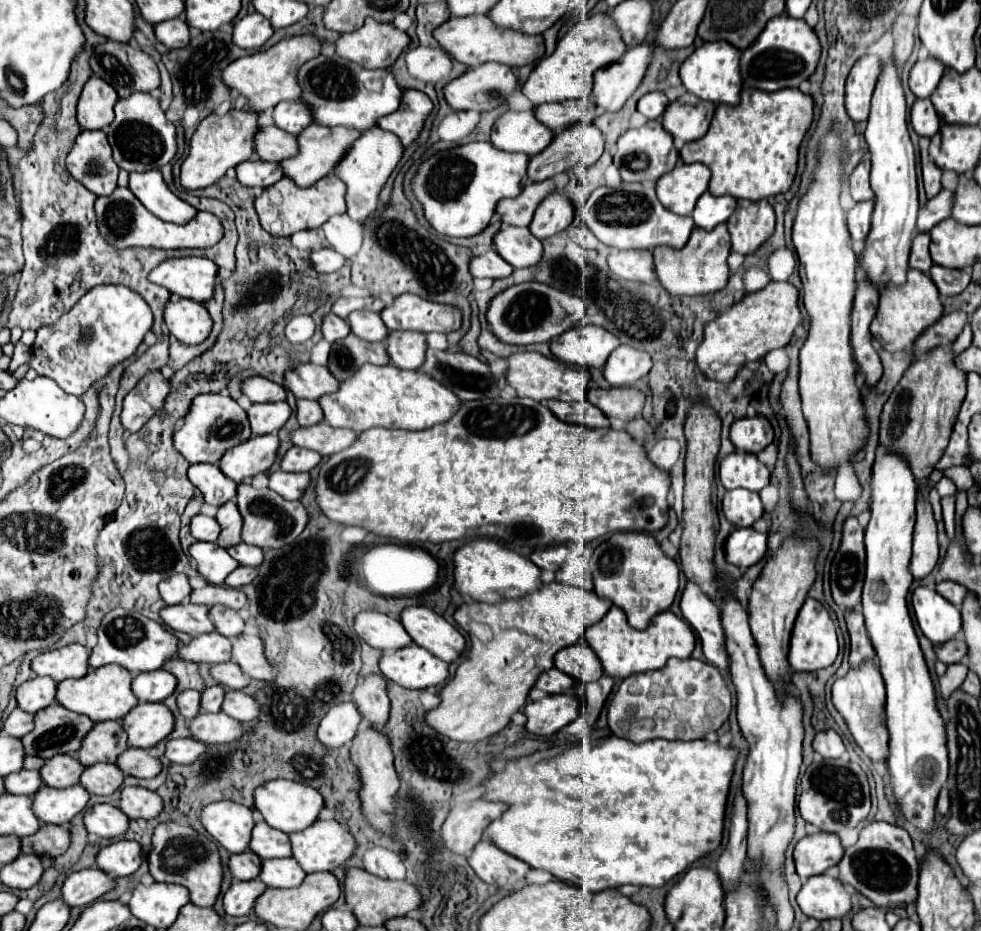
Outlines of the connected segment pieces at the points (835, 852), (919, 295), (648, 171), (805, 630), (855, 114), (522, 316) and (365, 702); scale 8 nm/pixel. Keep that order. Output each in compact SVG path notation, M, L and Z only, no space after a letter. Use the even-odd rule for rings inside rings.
M814 833L802 837L794 847L794 861L800 879L822 875L842 859L842 845L836 833Z
M908 271L908 281L900 287L888 287L880 297L878 313L872 321L872 335L882 345L882 349L896 353L910 349L918 335L926 331L930 325L934 325L944 313L944 307L940 303L940 295L932 279L922 271Z
M654 119L654 121L648 121L646 125L638 127L638 129L628 129L618 139L618 147L614 153L614 165L618 167L618 171L626 183L628 181L644 183L644 181L658 181L662 175L672 171L678 157L680 155L672 143L670 133L666 133L660 119Z
M806 599L794 629L792 629L792 639L790 639L790 651L788 651L788 663L794 671L820 671L826 669L834 663L838 655L838 639L836 639L836 627L828 615L828 611L822 607L820 601L816 599Z
M866 55L854 63L850 77L846 79L846 111L852 121L866 121L870 113L870 97L882 71L880 57Z
M520 283L498 293L486 313L494 335L510 345L530 345L550 341L572 329L586 313L586 303L580 297L566 295L550 285L542 283Z
M366 675L354 687L354 701L362 717L376 729L382 729L388 721L390 699L388 685L382 675Z

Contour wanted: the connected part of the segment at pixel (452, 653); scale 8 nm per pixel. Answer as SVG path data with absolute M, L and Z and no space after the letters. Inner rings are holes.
M408 607L402 611L400 621L416 645L428 649L432 655L440 657L446 663L456 661L466 647L462 633L428 607Z

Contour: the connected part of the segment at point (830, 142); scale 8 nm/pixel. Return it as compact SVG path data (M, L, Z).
M834 133L826 135L822 141L822 147L824 147L824 155L820 157L820 167L814 173L814 183L810 185L808 193L802 197L800 207L798 207L792 241L794 241L798 261L800 261L800 277L804 285L804 307L810 315L810 333L800 351L802 411L810 429L812 459L822 469L836 469L842 461L854 459L858 449L864 445L864 439L868 437L868 425L864 419L860 391L856 385L856 365L854 365L852 347L850 347L850 311L852 311L852 299L854 299L854 289L856 289L856 279L854 279L856 255L848 247L850 233L846 227L846 213L840 207L840 193L842 193L842 183L844 183L842 159L838 155L840 137Z

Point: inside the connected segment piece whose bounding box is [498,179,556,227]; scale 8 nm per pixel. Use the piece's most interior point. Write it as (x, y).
(518, 211)

